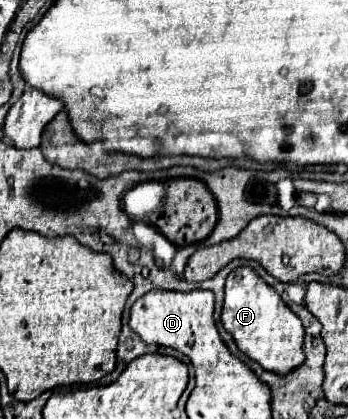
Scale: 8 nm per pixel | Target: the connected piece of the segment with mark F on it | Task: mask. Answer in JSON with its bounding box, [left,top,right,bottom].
[222,266,306,376]

